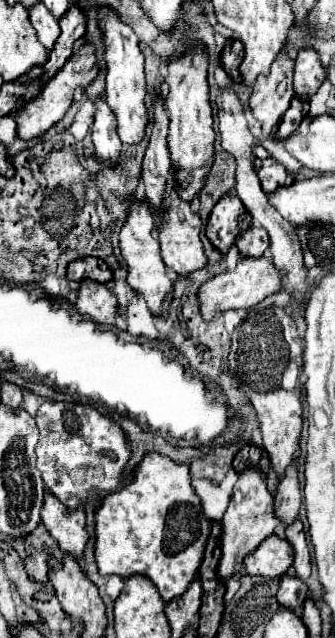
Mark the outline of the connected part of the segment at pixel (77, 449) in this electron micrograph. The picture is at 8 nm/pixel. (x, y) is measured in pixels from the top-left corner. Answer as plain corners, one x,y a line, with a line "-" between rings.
44,401
36,413
36,427
40,431
36,467
42,473
44,487
70,511
86,505
88,497
102,499
120,487
132,449
128,447
126,433
116,421
82,403

